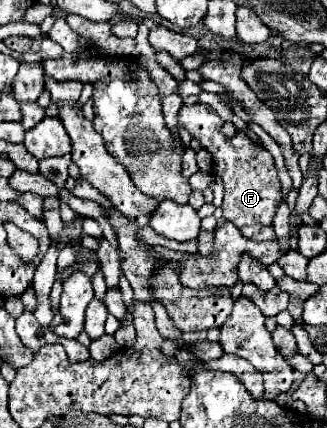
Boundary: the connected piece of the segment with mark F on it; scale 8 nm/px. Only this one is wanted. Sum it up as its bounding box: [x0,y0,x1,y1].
[179,103,283,241]

